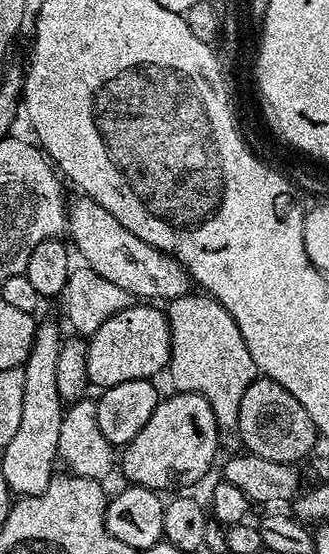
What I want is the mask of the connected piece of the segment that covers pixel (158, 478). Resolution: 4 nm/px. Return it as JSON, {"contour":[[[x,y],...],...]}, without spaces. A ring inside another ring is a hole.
{"contour":[[[196,392],[171,394],[167,399],[166,396],[159,398],[152,417],[148,417],[148,425],[121,448],[120,471],[122,467],[127,484],[159,493],[174,493],[200,482],[214,463],[220,428],[212,405]]]}

